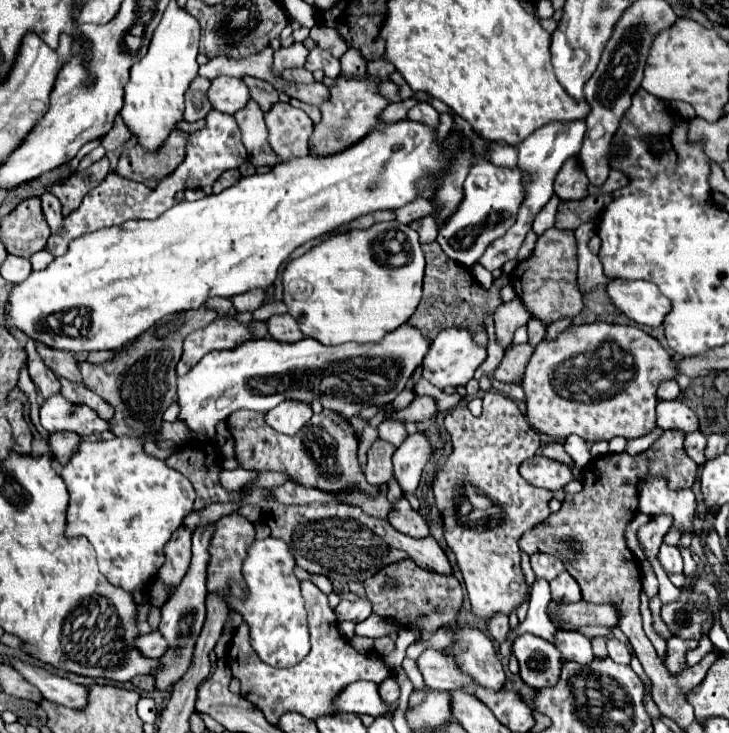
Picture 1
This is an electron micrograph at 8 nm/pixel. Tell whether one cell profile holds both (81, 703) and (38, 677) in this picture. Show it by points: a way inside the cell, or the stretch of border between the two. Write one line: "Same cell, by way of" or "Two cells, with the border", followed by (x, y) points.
Same cell, by way of (79, 699)

